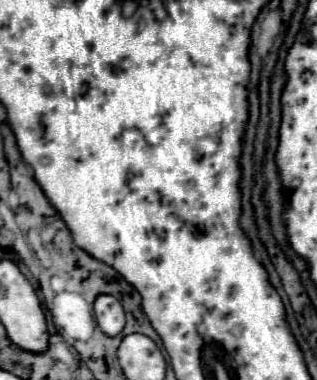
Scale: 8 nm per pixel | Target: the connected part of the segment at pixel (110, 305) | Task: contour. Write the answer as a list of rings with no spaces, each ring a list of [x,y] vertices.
[[[99,295],[95,299],[95,319],[103,333],[117,335],[125,325],[125,311],[121,303],[111,295]]]

